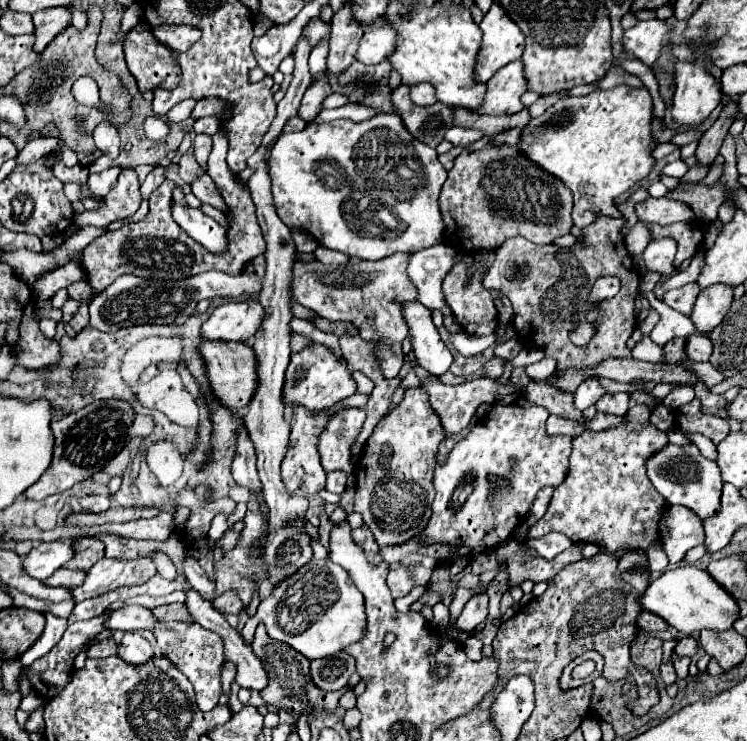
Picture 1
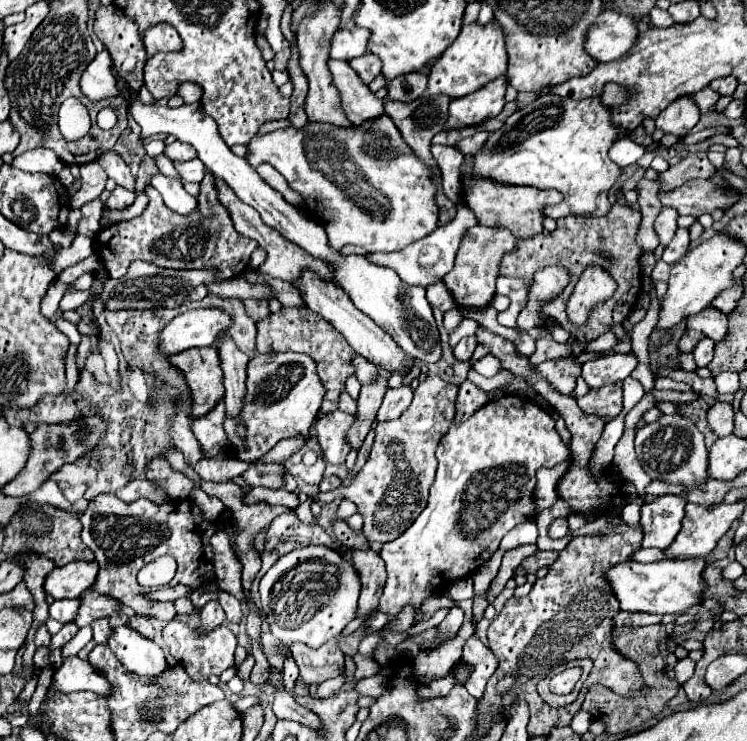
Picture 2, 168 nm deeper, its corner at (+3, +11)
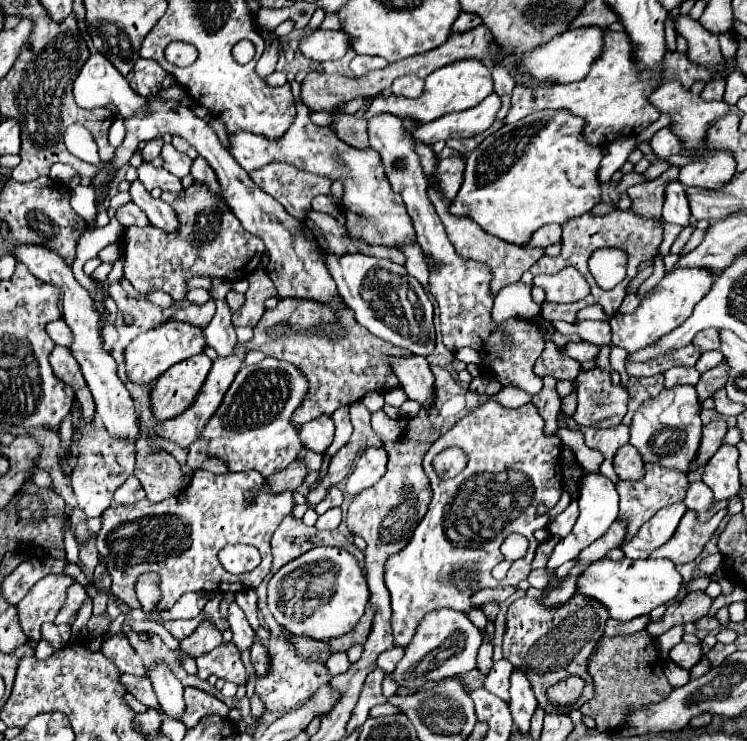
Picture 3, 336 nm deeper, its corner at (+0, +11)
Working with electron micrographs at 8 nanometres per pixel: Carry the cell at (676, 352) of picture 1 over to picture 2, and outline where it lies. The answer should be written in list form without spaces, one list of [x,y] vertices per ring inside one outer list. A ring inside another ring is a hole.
[[[686,330],[678,342],[678,348],[680,352],[694,352],[696,344],[702,340],[702,332],[694,332],[694,330]]]

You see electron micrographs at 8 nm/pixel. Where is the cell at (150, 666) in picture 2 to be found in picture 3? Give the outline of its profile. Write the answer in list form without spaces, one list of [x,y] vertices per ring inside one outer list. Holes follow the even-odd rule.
[[[161,662],[157,666],[149,666],[147,668],[147,676],[153,684],[153,690],[157,694],[157,700],[161,704],[161,708],[179,720],[181,712],[183,712],[183,684],[177,680],[177,676],[173,674],[173,670]]]

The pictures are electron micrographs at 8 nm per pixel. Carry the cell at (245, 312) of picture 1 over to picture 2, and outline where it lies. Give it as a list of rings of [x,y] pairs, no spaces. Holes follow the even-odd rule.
[[[198,308],[172,318],[158,336],[160,354],[172,356],[188,348],[212,346],[216,336],[228,332],[230,316],[224,310]]]

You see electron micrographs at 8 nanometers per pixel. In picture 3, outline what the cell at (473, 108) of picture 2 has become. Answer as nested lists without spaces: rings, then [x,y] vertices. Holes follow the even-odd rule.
[[[493,92],[473,108],[461,112],[449,112],[437,120],[431,120],[429,124],[423,124],[415,132],[415,138],[425,144],[435,144],[447,138],[469,138],[481,134],[491,128],[499,108],[501,108],[501,98]]]

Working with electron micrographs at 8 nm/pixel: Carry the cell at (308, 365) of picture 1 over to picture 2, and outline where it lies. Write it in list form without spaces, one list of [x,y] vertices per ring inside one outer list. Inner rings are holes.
[[[284,352],[274,356],[256,354],[248,364],[246,396],[242,400],[242,412],[238,414],[242,426],[246,428],[244,448],[240,448],[238,418],[226,414],[224,420],[230,452],[238,460],[256,462],[284,438],[292,438],[292,436],[310,438],[310,426],[318,416],[322,398],[324,398],[324,388],[322,382],[318,380],[316,366],[310,356],[296,352]]]

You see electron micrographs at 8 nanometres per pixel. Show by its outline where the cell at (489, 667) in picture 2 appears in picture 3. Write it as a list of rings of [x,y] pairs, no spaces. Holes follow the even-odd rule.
[[[501,658],[497,662],[493,662],[493,668],[489,670],[489,674],[485,676],[485,690],[489,690],[491,694],[497,694],[499,698],[505,698],[505,702],[509,702],[509,676],[513,672],[513,666]]]

